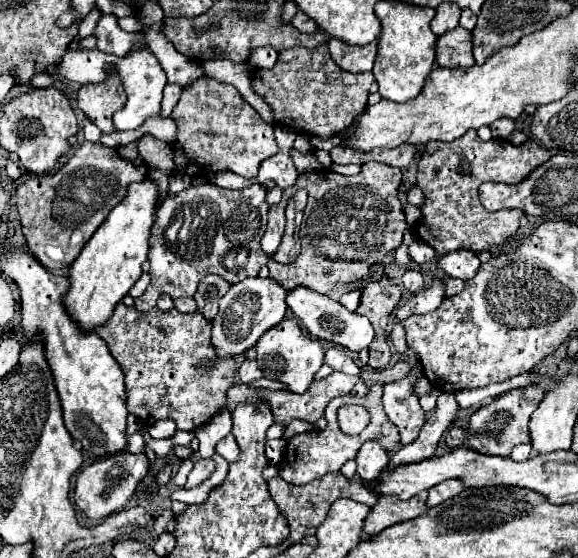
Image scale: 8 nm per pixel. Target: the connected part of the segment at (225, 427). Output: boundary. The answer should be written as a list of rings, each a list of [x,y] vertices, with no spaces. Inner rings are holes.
[[[227,409],[219,411],[209,419],[209,423],[195,429],[195,435],[199,439],[199,455],[201,457],[213,457],[215,445],[231,433],[231,413]]]

